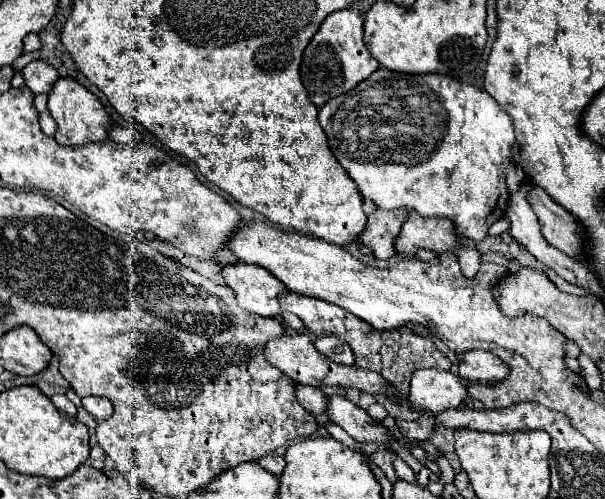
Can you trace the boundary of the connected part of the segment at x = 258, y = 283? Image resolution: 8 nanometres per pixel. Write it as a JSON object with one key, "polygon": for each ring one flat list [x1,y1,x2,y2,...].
{"polygon":[[237,261,221,267,221,273,227,285,233,289,239,307,263,317,279,317,281,307,277,303,277,295,285,293,287,289,269,271]]}

